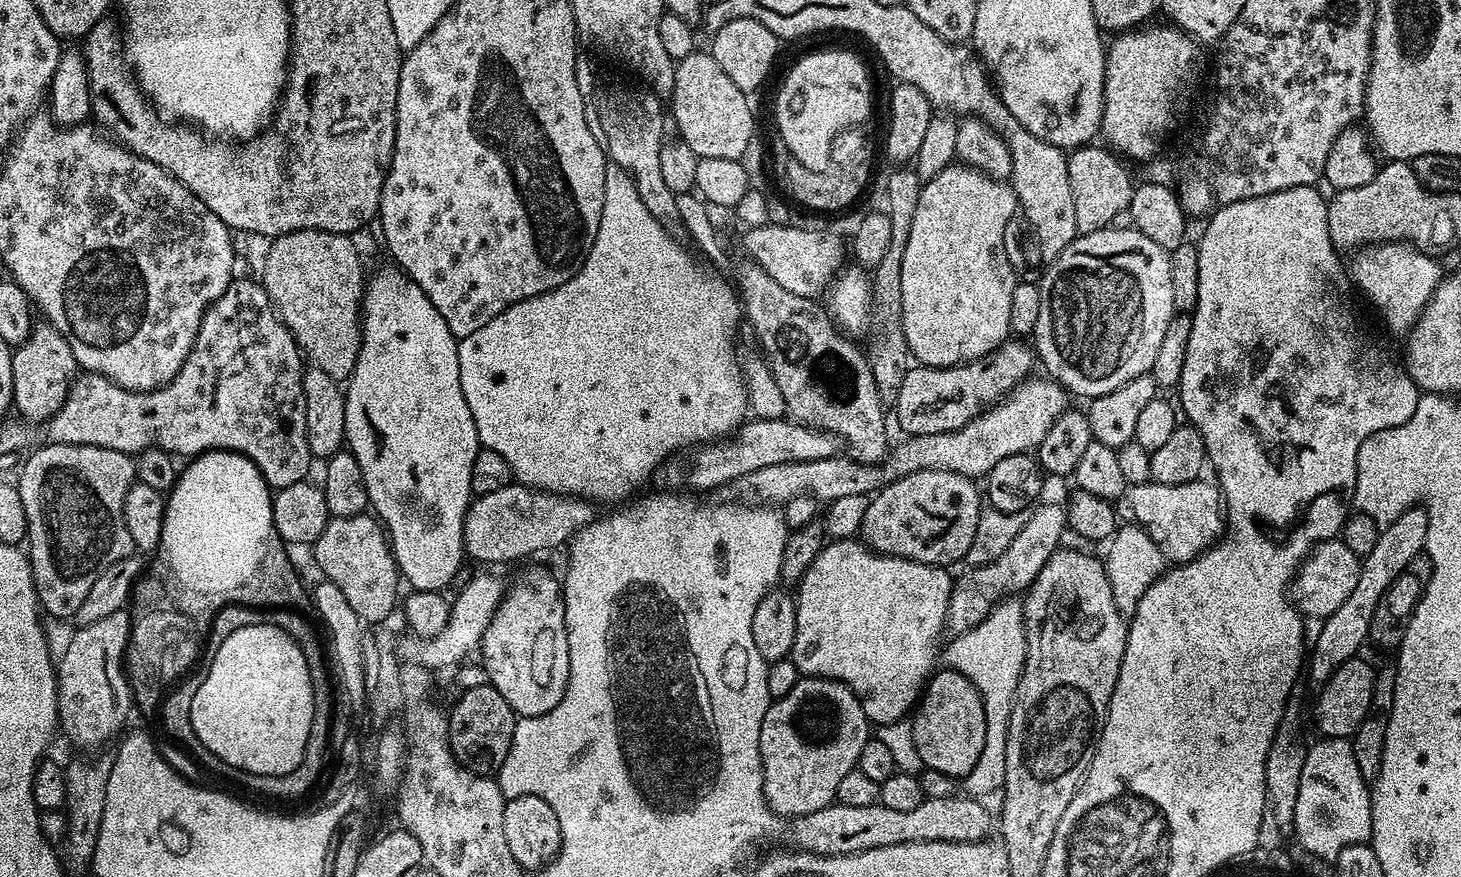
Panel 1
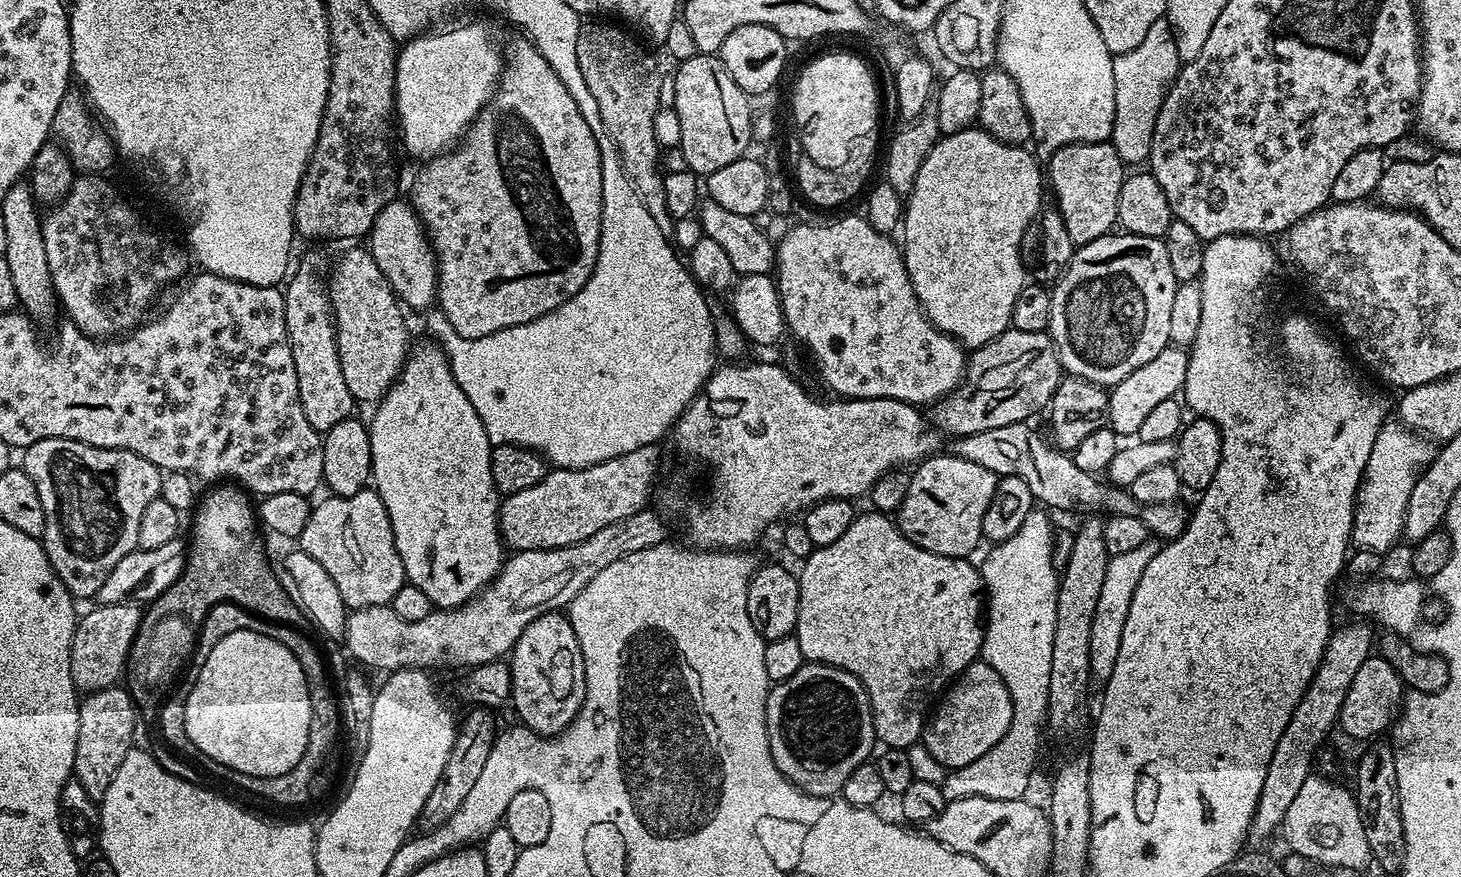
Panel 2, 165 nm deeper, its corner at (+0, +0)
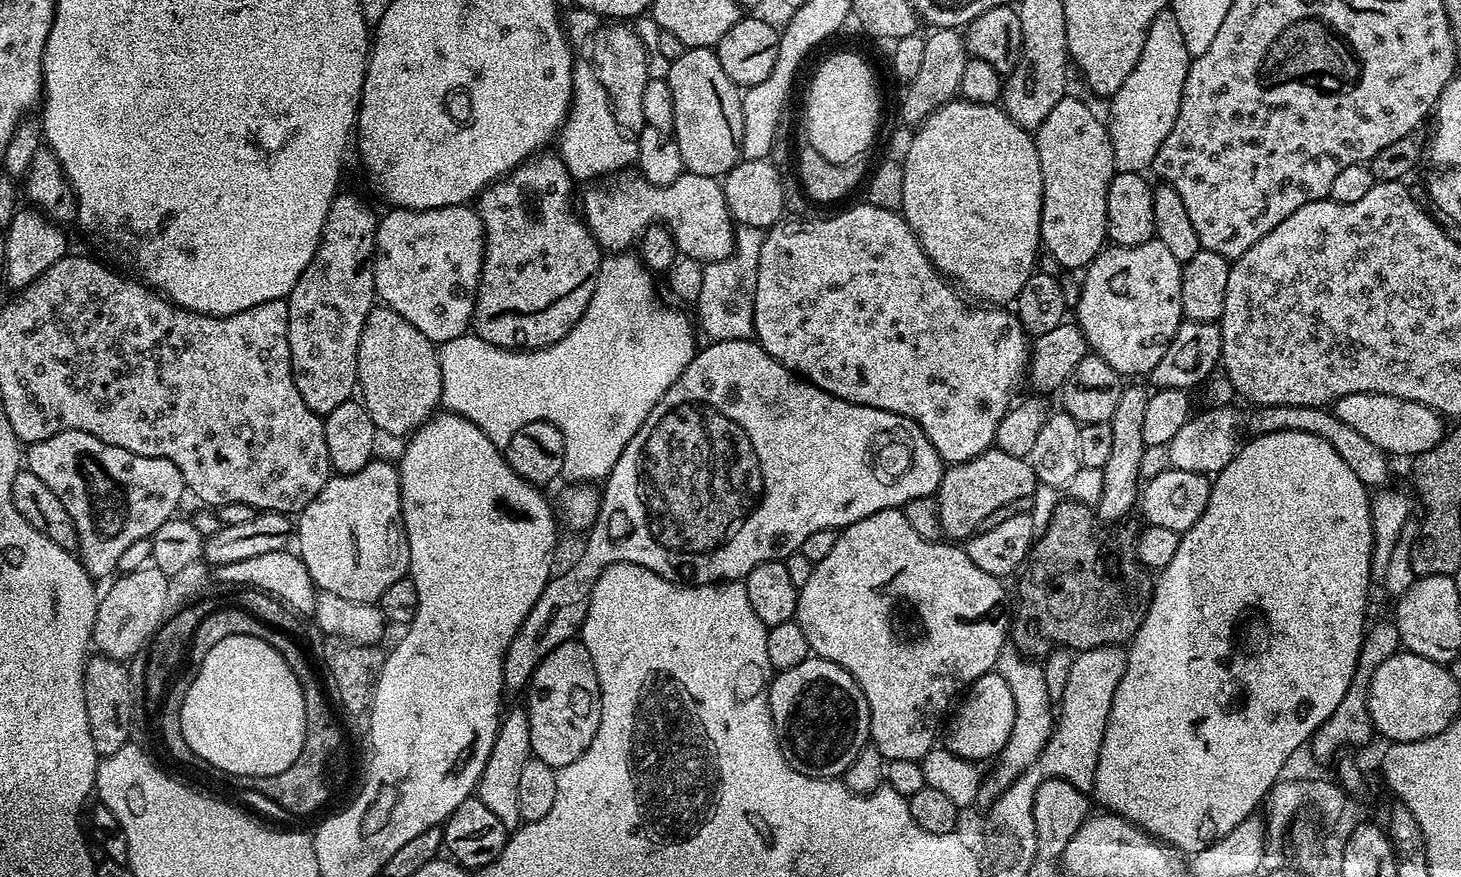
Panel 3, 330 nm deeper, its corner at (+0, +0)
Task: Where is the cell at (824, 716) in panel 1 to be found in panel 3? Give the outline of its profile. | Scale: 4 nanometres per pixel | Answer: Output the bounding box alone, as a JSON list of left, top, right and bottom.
[768,658,872,780]

